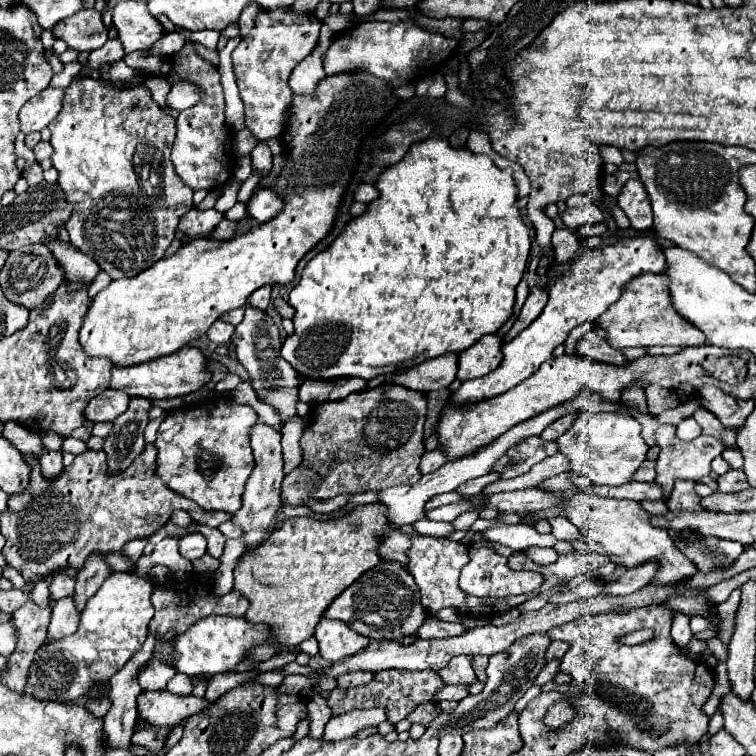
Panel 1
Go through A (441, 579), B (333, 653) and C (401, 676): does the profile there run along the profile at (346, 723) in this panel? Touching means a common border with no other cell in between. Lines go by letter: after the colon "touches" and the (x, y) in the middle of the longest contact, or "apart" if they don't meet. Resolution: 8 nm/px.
A: apart
B: apart
C: touches (364, 709)

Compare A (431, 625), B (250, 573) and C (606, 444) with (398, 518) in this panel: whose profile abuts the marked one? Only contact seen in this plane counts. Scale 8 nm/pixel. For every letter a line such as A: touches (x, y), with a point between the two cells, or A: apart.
A: apart
B: touches (387, 513)
C: touches (599, 411)

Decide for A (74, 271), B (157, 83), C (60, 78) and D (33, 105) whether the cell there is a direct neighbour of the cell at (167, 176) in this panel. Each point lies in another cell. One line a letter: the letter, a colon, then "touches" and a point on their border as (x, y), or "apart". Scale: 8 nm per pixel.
A: touches (86, 254)
B: touches (157, 102)
C: touches (70, 81)
D: touches (59, 111)

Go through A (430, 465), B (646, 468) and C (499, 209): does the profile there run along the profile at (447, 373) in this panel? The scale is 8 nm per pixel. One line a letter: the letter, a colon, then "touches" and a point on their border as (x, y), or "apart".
A: apart
B: apart
C: touches (434, 357)

